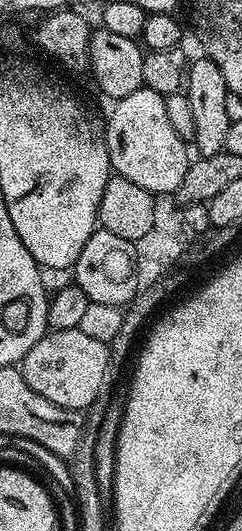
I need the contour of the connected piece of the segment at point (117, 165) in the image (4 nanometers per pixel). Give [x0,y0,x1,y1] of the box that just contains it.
[105,87,189,194]

